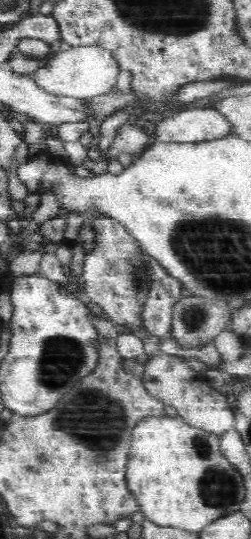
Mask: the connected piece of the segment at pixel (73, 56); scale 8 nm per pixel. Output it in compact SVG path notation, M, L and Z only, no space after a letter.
M79 46L56 51L44 66L29 75L29 80L32 80L38 90L44 90L44 93L91 99L113 92L117 87L116 74L118 74L118 64L112 59L108 50L93 46Z

